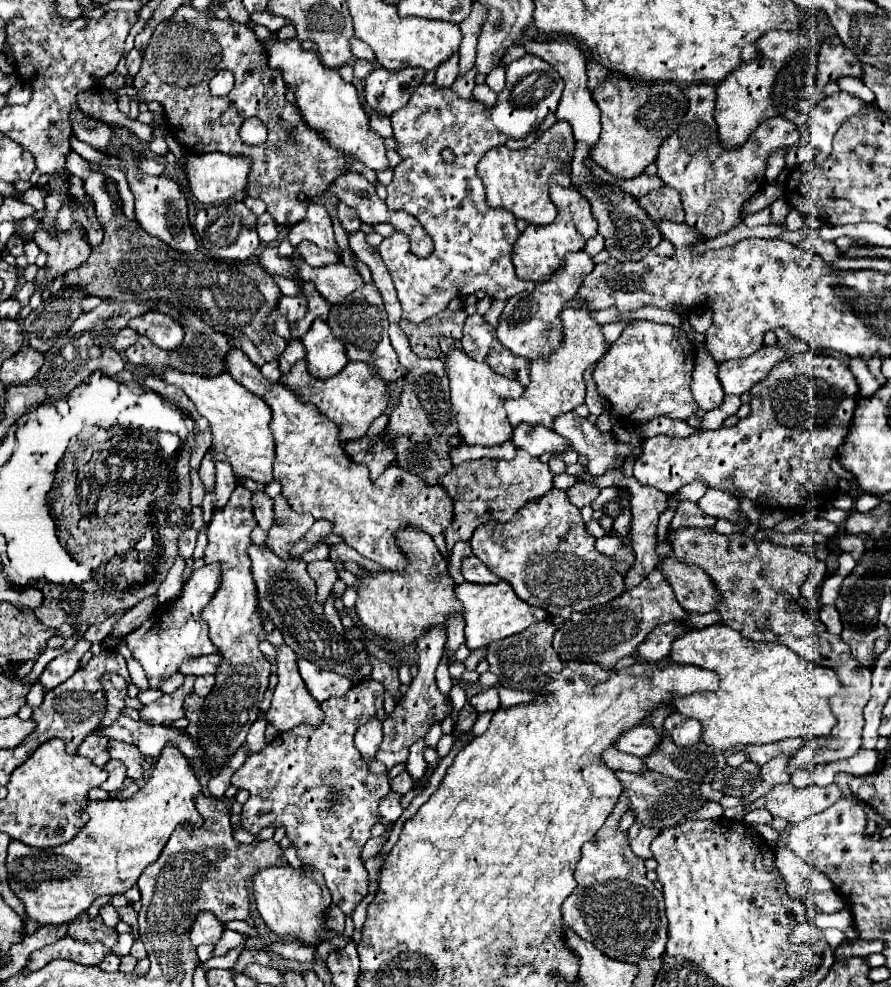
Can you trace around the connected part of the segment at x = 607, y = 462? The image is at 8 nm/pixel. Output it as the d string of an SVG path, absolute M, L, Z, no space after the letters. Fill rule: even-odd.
M574 412L560 414L554 420L554 432L566 438L578 454L588 458L588 472L594 476L604 474L608 468L614 468L616 456L640 456L642 448L616 444L610 434L602 434L596 426L592 426L586 418L576 416Z

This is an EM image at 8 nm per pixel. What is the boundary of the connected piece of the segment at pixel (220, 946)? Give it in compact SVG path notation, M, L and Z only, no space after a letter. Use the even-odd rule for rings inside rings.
M226 930L224 932L224 938L214 946L214 954L216 956L222 956L222 954L226 954L226 950L236 948L240 942L244 942L244 934L234 932L234 930Z

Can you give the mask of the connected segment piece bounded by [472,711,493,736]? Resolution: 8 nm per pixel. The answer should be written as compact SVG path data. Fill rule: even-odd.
M488 711L478 716L472 728L473 734L475 736L483 734L488 729L492 716L493 711Z

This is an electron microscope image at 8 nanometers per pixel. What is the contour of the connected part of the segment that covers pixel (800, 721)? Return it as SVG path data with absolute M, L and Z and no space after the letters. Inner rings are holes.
M714 624L700 630L690 630L688 634L684 634L684 638L678 638L672 644L672 654L668 656L668 660L676 664L696 664L700 668L714 670L720 676L720 688L716 692L690 694L684 698L676 698L674 702L680 714L702 722L704 742L708 742L708 746L716 750L734 752L736 746L770 744L792 736L820 738L828 736L830 730L836 726L836 716L830 706L832 698L844 692L838 674L832 668L806 662L780 642L752 642L748 638L742 638L726 624Z

